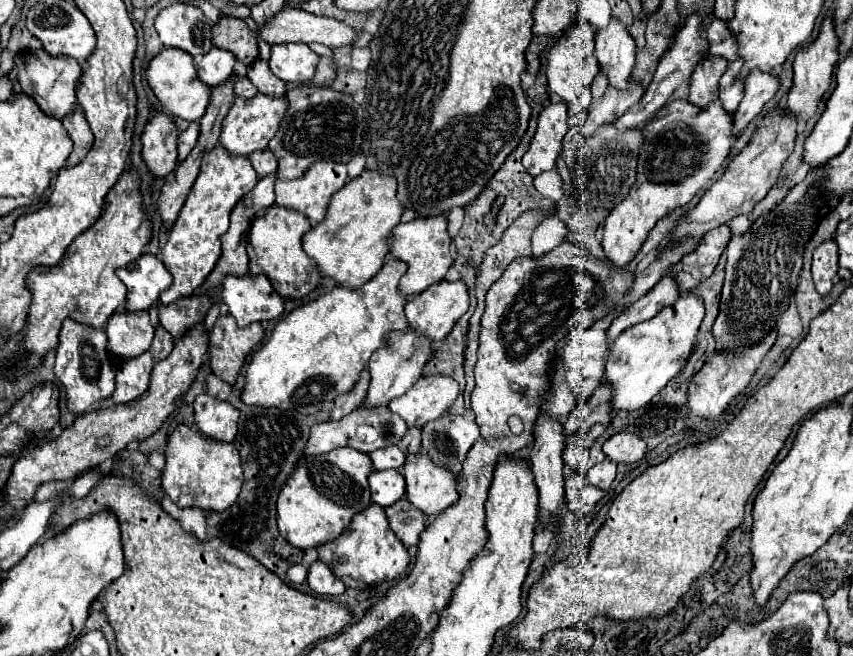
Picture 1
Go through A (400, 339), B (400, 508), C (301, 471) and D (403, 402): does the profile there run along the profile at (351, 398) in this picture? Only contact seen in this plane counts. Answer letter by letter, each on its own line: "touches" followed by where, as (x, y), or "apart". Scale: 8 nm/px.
A: touches (368, 385)
B: apart
C: apart
D: apart

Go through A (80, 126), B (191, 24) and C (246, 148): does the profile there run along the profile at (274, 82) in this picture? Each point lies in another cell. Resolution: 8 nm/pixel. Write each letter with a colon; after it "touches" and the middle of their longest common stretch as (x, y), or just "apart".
A: apart
B: apart
C: touches (271, 94)

